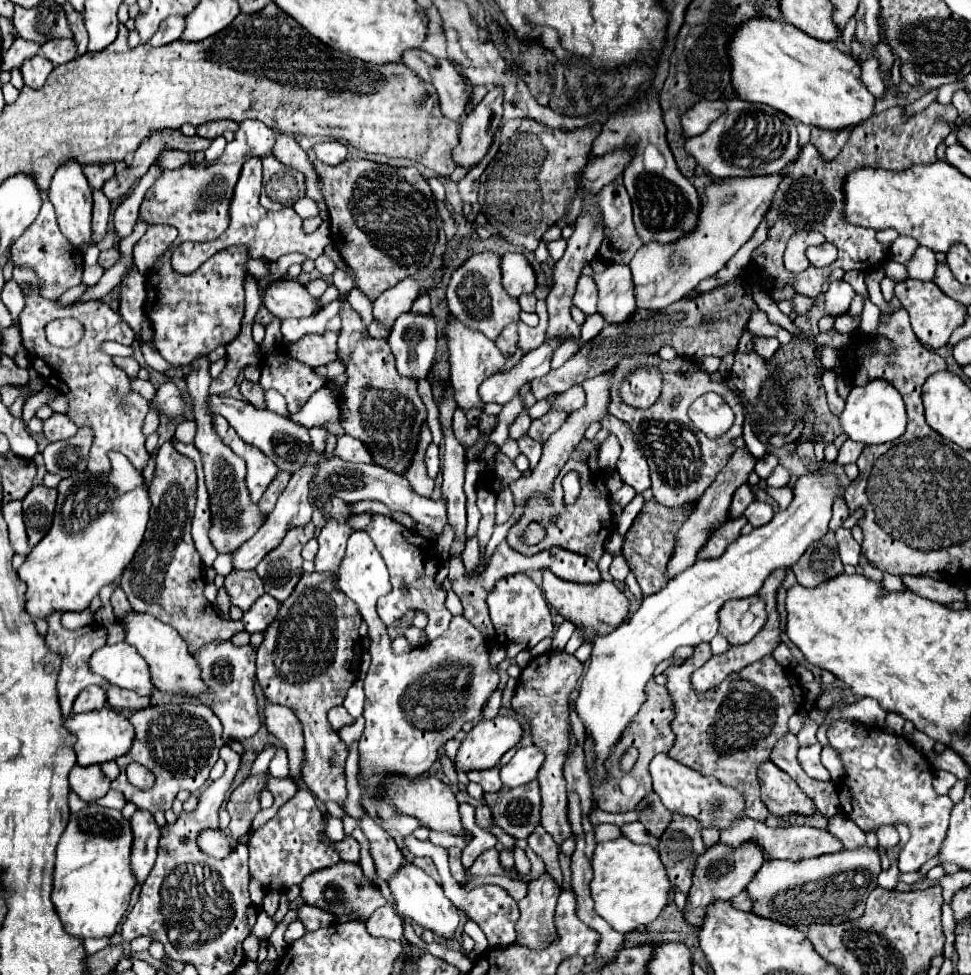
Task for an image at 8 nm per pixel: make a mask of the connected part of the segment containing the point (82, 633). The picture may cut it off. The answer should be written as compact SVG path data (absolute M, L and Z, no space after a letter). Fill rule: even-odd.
M56 612L56 614L48 616L48 634L44 636L44 640L46 640L46 646L48 646L50 650L54 650L54 652L58 652L58 654L62 656L62 664L60 664L60 674L58 674L58 684L56 684L56 688L58 688L58 700L60 700L62 716L68 718L70 712L72 712L72 706L74 706L76 696L78 696L86 686L90 686L90 684L104 686L104 684L106 684L106 680L102 680L102 676L96 676L96 674L92 674L92 672L88 670L88 658L90 658L90 654L92 654L96 648L100 648L100 646L106 644L106 628L102 628L102 626L96 626L96 628L84 626L84 628L78 628L78 630L72 630L72 632L70 632L70 630L62 628L62 624L60 624L60 614Z

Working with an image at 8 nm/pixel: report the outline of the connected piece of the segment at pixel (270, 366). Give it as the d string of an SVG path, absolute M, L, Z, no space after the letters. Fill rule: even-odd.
M278 346L264 358L260 386L264 390L278 390L286 398L288 410L298 412L306 400L324 386L324 380L318 378L310 366L288 358L286 350Z

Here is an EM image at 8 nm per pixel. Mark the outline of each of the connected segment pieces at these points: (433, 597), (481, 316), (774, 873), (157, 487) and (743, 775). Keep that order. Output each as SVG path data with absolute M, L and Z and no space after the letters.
M376 514L372 524L366 528L372 542L376 544L376 550L384 558L388 572L390 572L390 584L392 592L382 596L378 600L378 616L380 620L390 626L394 620L402 618L406 610L424 610L430 618L428 622L428 640L434 640L436 636L442 636L450 624L450 612L444 606L446 600L446 590L442 586L434 584L436 576L436 566L438 566L438 554L436 554L436 544L432 540L426 540L424 536L404 528L396 520Z
M480 252L472 254L460 268L452 272L448 284L448 308L458 320L464 320L474 330L480 330L490 340L502 332L502 328L510 322L520 320L520 304L518 298L512 298L502 288L502 270L500 270L502 256L494 252Z
M868 846L798 862L764 860L746 890L754 900L752 912L758 916L772 918L794 928L810 926L812 922L838 924L862 916L866 898L878 886L876 878L880 870L880 852L878 848Z
M164 442L158 450L156 472L148 488L152 502L148 530L132 562L120 576L120 588L126 592L132 610L148 612L154 618L170 624L172 628L178 628L178 634L188 644L190 654L194 654L198 646L210 640L230 640L234 632L244 630L242 622L220 618L216 608L202 594L206 584L202 576L202 560L190 536L190 524L196 504L194 488L194 462L178 454L170 442Z
M698 644L690 658L664 670L668 680L666 690L674 704L672 728L676 734L676 742L668 754L674 760L682 758L684 766L704 772L704 776L714 776L722 784L738 788L746 800L746 816L764 822L768 808L760 800L756 772L768 760L774 744L790 732L788 718L802 704L802 686L792 668L784 668L772 656L764 656L740 672L732 672L720 686L708 692L696 692L690 684L690 674L708 662L710 656L710 646Z

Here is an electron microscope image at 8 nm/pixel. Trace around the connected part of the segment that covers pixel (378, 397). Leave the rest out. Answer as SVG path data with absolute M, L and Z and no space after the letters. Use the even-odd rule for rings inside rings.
M344 302L340 308L340 318L342 318L342 332L338 338L338 360L346 368L346 382L340 388L340 412L342 412L342 428L346 434L360 438L372 452L374 452L374 462L390 468L398 474L402 474L410 458L414 456L416 442L418 442L418 432L422 422L426 420L426 408L416 392L416 380L410 380L406 376L400 376L398 370L394 368L394 356L391 352L387 339L370 338L366 324L362 322L360 314Z

